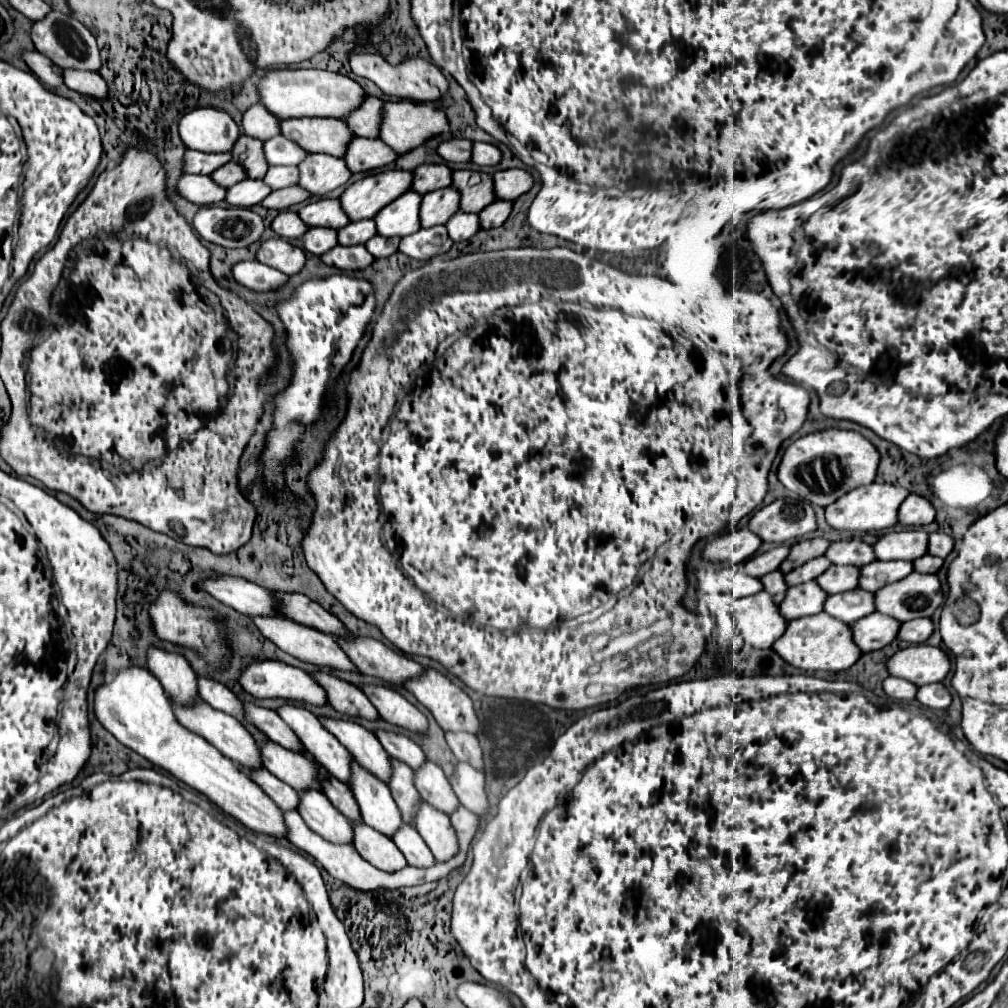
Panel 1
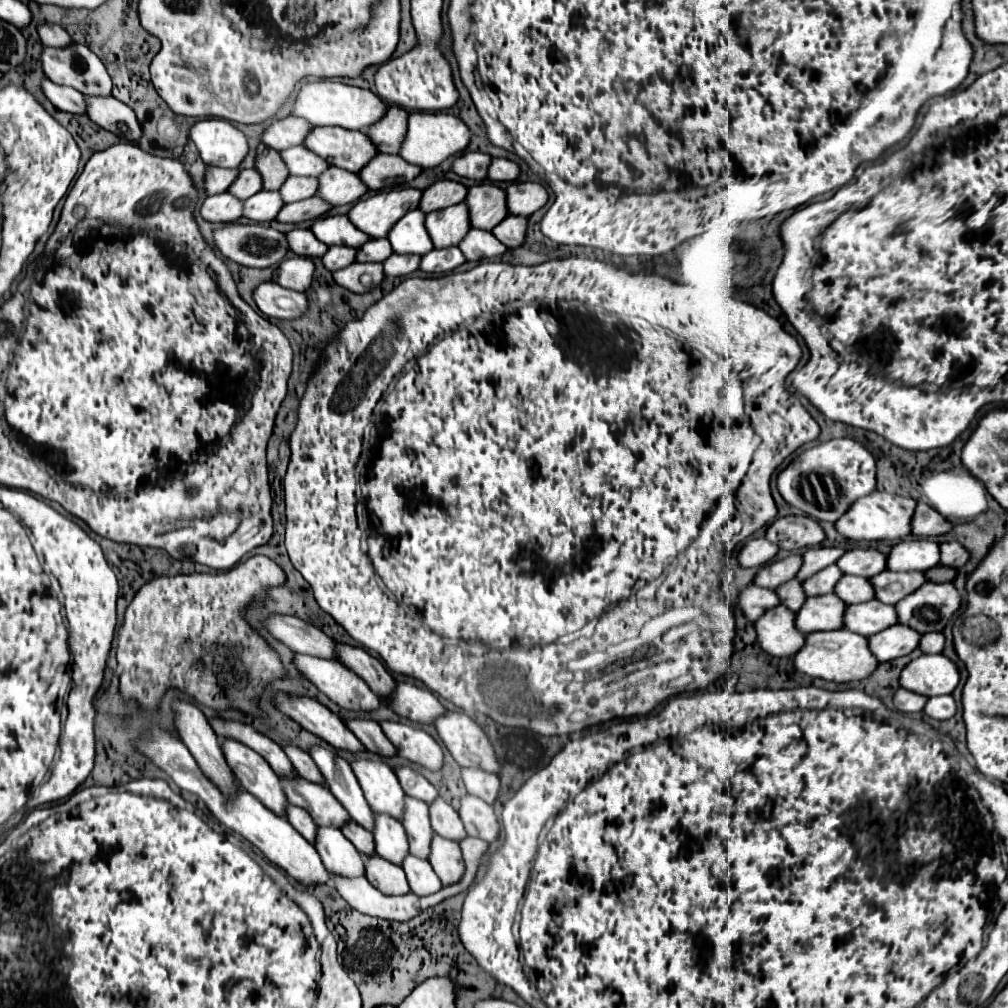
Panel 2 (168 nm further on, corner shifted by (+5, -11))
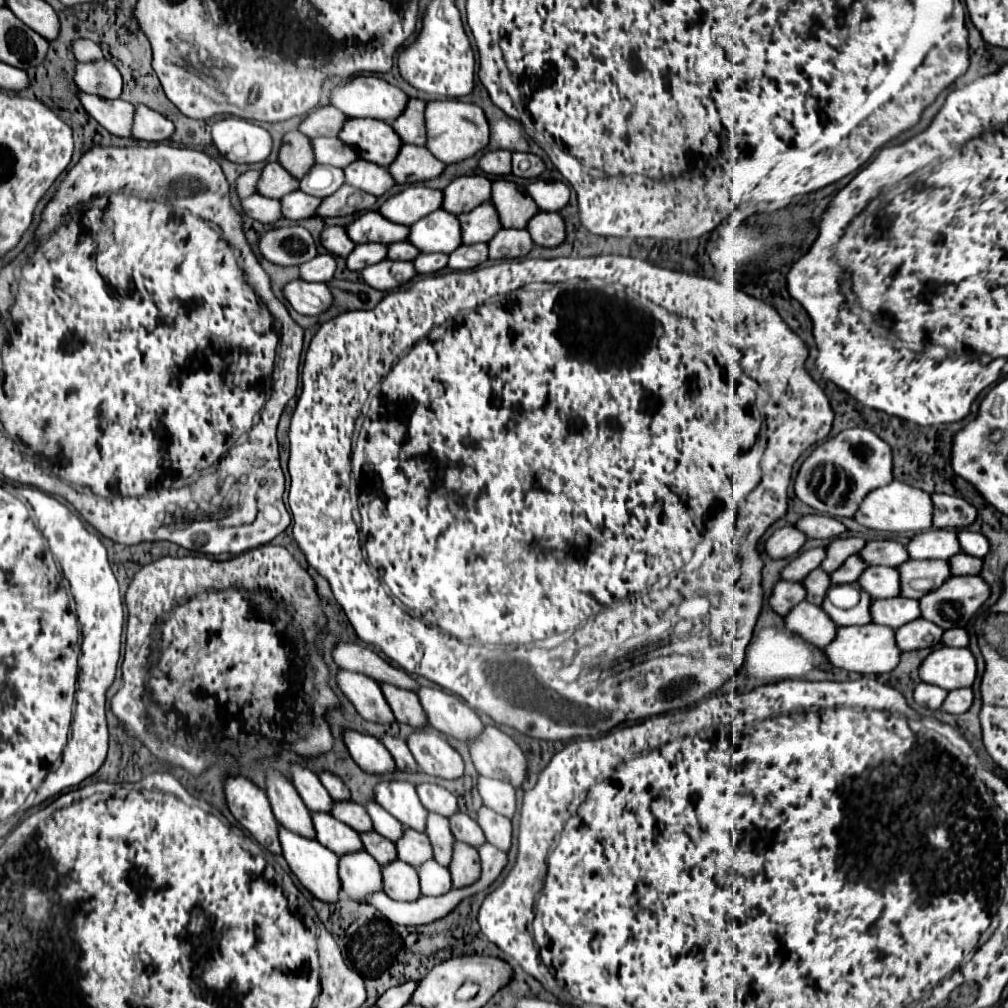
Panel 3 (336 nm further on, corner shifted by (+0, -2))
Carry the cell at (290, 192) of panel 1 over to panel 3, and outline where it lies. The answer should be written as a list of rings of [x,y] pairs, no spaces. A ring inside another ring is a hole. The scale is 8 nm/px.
[[[343,184],[335,194],[331,194],[329,198],[323,198],[317,212],[323,218],[327,218],[327,216],[351,216],[355,212],[371,210],[371,206],[375,202],[377,202],[375,196]],[[357,198],[359,198],[359,202],[357,202]]]

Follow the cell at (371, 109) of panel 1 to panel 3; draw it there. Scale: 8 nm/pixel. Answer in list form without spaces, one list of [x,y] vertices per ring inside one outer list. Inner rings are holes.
[[[409,100],[405,112],[393,122],[395,132],[401,136],[401,140],[405,144],[425,146],[425,142],[427,142],[425,118],[423,118],[425,106],[427,106],[427,102],[423,102],[423,100]]]

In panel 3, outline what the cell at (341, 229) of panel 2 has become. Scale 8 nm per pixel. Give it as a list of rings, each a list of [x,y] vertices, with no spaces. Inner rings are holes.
[[[363,212],[355,218],[355,222],[347,224],[347,232],[351,234],[351,240],[355,244],[365,242],[379,242],[379,244],[391,244],[391,242],[405,242],[407,240],[407,226],[399,226],[395,222],[387,222],[379,212]]]

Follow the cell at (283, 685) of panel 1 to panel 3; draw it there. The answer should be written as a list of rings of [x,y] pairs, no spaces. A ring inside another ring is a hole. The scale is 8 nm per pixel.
[[[345,730],[345,744],[351,752],[351,758],[363,766],[365,772],[369,774],[389,774],[395,772],[395,760],[387,752],[387,748],[373,736],[365,736],[353,730]]]

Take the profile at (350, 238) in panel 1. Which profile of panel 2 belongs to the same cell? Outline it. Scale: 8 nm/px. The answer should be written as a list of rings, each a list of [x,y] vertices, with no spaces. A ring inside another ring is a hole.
[[[370,239],[356,249],[356,261],[384,261],[392,255],[392,247],[386,239]]]

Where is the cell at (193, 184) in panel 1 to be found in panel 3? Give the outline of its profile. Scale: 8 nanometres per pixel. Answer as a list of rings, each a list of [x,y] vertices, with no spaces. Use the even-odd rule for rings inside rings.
[[[259,194],[243,198],[241,210],[243,210],[243,214],[247,214],[247,216],[263,222],[263,224],[275,224],[275,222],[283,220],[281,202],[265,198],[265,196],[259,196]]]

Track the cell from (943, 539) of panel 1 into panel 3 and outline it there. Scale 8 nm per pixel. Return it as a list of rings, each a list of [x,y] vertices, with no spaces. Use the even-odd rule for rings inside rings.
[[[961,530],[961,532],[959,532],[959,542],[961,542],[963,552],[967,552],[967,554],[971,554],[971,556],[983,558],[983,556],[989,552],[989,540],[987,540],[983,534],[979,534],[979,532]]]

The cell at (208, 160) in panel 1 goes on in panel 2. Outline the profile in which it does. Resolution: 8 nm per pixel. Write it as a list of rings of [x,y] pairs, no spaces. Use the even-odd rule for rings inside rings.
[[[206,167],[206,175],[204,175],[204,189],[208,195],[216,195],[216,193],[224,193],[230,183],[236,179],[238,171],[232,169],[220,169],[220,167]]]

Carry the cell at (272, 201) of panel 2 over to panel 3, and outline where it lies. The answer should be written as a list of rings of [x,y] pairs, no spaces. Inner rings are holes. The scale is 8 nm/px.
[[[295,190],[295,192],[287,194],[285,198],[281,198],[281,202],[283,202],[285,218],[289,218],[289,220],[307,220],[307,218],[317,216],[315,210],[319,208],[321,198],[315,198],[315,196],[303,194],[301,190]]]

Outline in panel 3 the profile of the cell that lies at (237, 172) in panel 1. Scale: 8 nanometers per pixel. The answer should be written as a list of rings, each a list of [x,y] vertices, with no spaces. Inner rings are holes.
[[[279,162],[267,164],[261,180],[259,180],[259,192],[267,198],[283,198],[283,194],[295,192],[299,188],[299,180],[291,178],[291,174],[287,174],[287,170],[283,170],[283,166],[279,166]]]

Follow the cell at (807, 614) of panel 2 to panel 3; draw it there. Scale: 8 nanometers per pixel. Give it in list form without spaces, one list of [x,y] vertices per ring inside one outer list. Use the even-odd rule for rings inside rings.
[[[863,590],[859,604],[851,610],[837,608],[827,598],[823,602],[823,608],[833,618],[833,622],[837,622],[839,626],[863,626],[863,624],[869,624],[873,620],[871,618],[871,602],[873,602],[873,598]]]

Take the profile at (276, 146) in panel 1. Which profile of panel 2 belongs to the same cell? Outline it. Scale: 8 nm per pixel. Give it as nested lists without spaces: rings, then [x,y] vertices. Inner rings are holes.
[[[290,147],[280,151],[282,161],[286,163],[286,169],[290,175],[304,175],[304,177],[318,177],[324,169],[328,169],[328,163],[308,151],[306,147]]]

